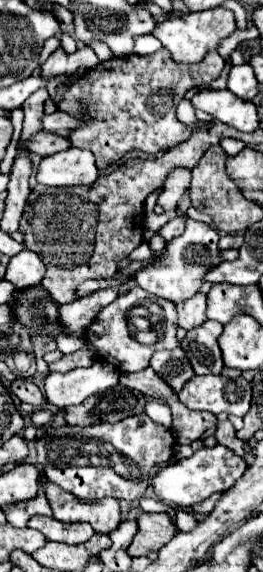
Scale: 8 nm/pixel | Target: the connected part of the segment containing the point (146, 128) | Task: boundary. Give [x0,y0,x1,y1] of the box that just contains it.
[59,49,225,171]

